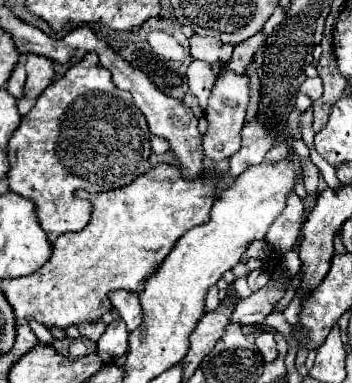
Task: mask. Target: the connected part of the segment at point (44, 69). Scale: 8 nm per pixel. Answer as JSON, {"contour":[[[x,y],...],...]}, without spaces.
{"contour":[[[28,55],[26,73],[26,99],[38,99],[44,93],[44,89],[54,81],[54,61],[42,55]]]}

